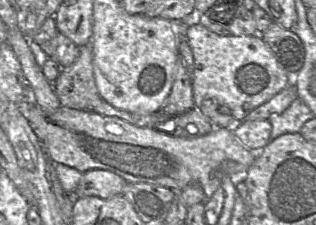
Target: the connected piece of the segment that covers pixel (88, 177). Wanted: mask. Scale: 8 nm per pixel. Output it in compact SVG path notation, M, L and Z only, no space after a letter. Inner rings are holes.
M92 169L82 173L82 178L74 190L77 197L97 196L109 198L122 194L127 182L108 170Z

